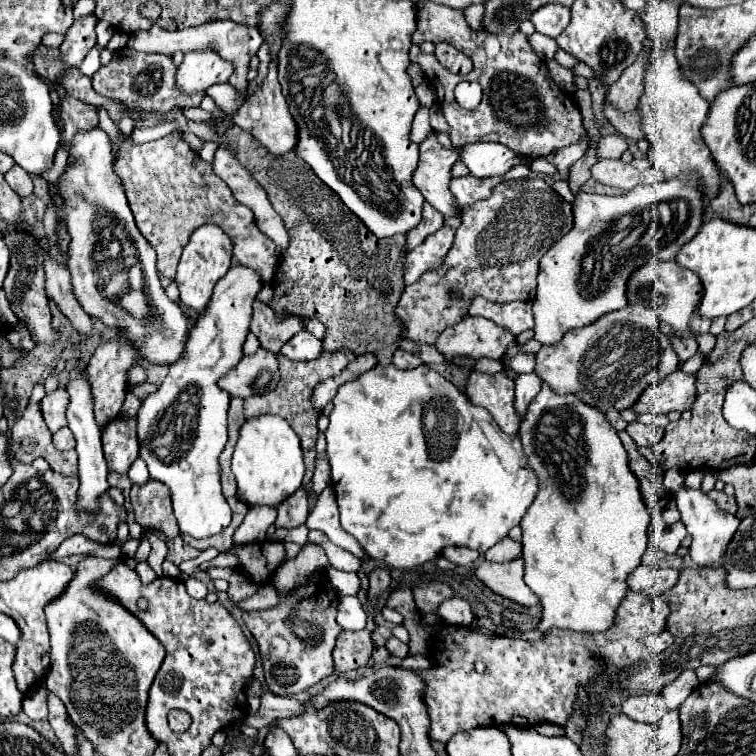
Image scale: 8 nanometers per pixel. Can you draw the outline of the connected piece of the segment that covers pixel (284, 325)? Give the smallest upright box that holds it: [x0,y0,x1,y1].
[251,300,303,354]

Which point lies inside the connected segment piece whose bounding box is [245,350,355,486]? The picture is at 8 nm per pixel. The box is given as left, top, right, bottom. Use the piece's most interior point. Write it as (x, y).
(290, 400)

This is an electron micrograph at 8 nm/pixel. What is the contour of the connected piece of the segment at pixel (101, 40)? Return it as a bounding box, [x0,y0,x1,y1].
[95,22,113,50]

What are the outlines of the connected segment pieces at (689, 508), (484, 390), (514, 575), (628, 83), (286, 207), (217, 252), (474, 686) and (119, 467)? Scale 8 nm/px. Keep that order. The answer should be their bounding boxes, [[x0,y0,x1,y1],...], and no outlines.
[[663,468,739,566],[465,372,517,434],[475,558,539,606],[605,50,645,112],[225,126,405,366],[175,224,233,312],[419,592,669,744],[103,418,139,472]]

